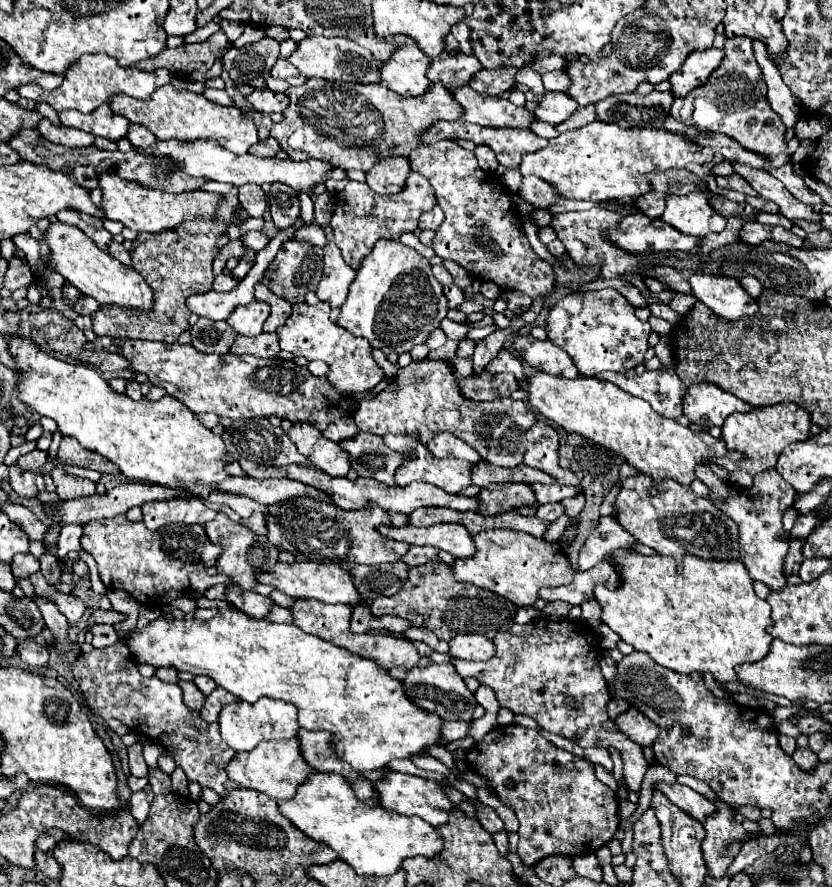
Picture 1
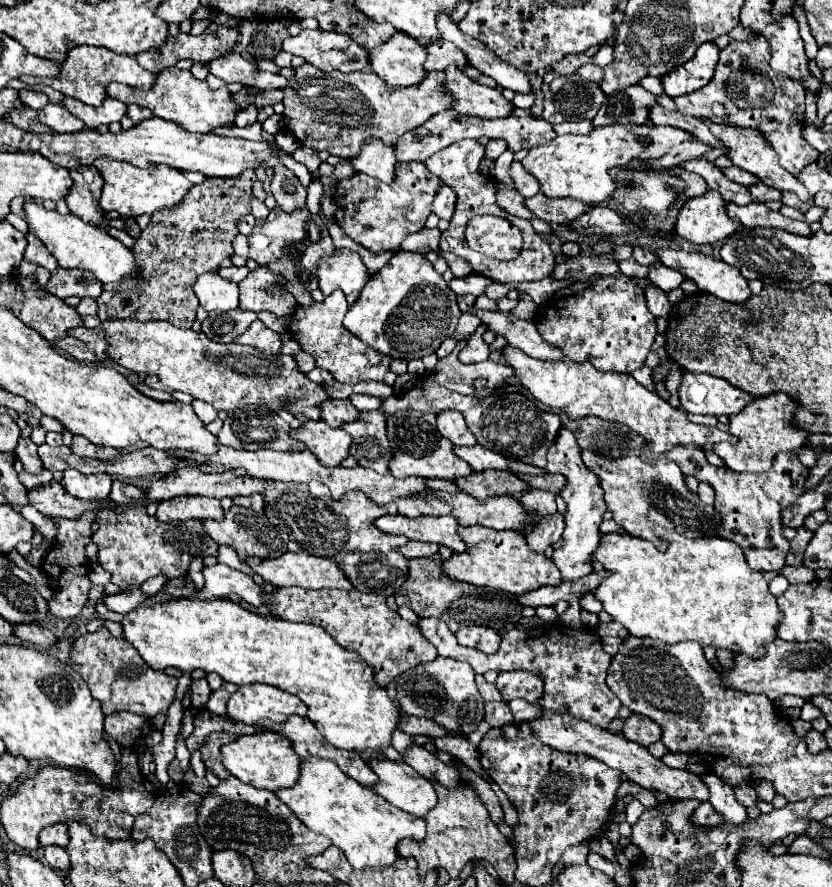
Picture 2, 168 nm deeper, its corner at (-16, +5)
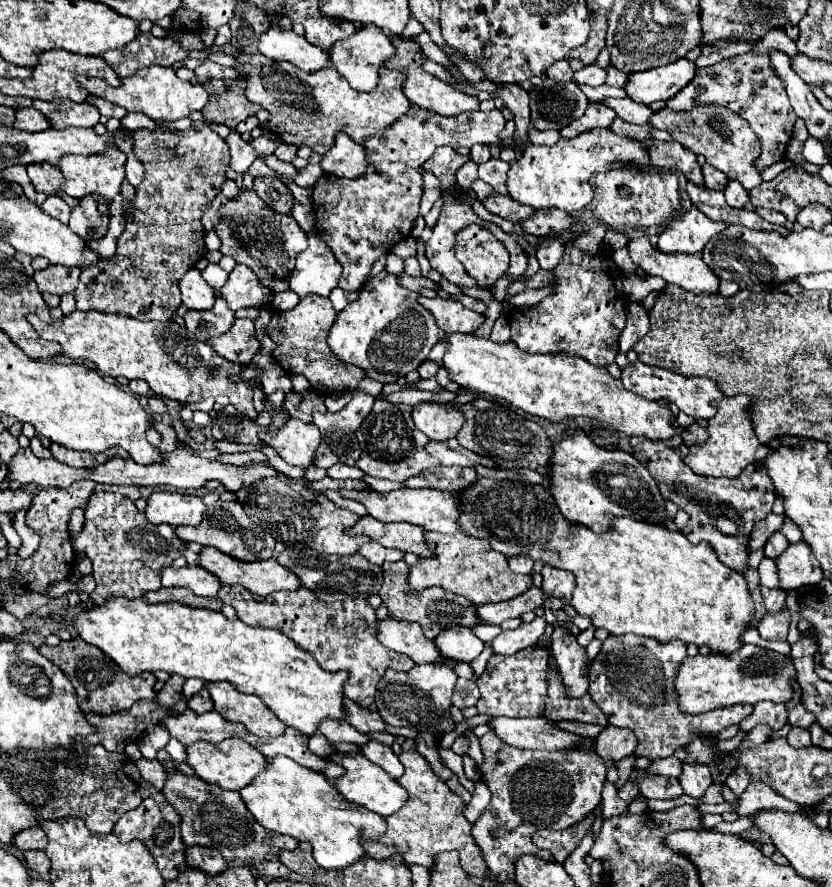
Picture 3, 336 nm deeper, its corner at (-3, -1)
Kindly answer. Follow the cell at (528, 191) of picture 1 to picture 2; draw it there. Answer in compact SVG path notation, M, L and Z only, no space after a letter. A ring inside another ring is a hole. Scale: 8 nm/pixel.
M512 161L512 163L510 163L510 177L512 177L512 183L514 183L516 191L518 191L522 197L538 195L538 191L540 191L538 181L532 179L532 175L528 175L518 161Z

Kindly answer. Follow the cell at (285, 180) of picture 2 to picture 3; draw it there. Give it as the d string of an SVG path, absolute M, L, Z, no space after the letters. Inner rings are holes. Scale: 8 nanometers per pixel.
M257 177L253 189L277 213L291 213L291 207L295 203L293 193L279 179L273 179L273 177Z

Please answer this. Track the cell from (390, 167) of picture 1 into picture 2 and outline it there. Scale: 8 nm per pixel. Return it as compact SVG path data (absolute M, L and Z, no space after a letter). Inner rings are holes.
M364 139L364 145L360 149L360 155L350 159L354 171L366 173L378 181L392 183L394 179L394 149L380 143L378 139Z

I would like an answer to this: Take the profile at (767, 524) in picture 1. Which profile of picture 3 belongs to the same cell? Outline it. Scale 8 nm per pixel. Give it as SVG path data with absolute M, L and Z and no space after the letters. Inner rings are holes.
M673 437L667 441L643 441L633 447L633 455L651 469L651 475L659 481L663 497L677 503L689 513L691 519L681 533L685 533L691 543L707 541L717 551L721 563L743 573L749 569L751 529L759 519L771 513L775 503L775 485L767 475L763 461L751 463L739 477L733 479L697 475L683 463L679 453L681 443L681 437Z

